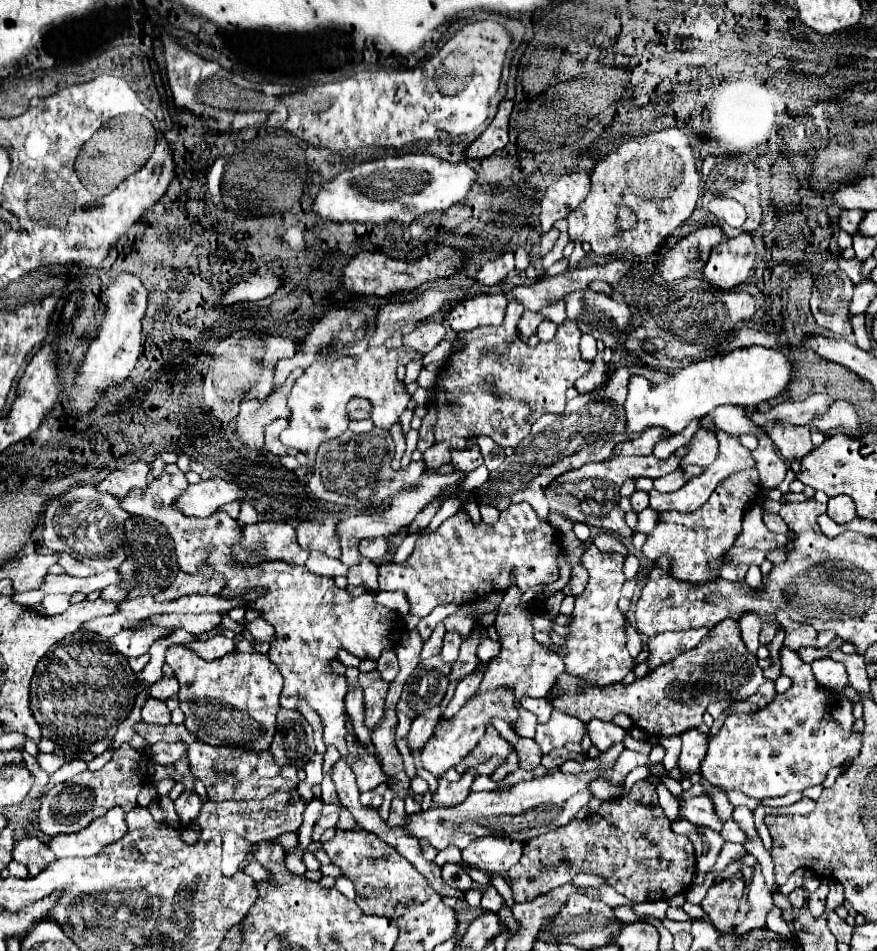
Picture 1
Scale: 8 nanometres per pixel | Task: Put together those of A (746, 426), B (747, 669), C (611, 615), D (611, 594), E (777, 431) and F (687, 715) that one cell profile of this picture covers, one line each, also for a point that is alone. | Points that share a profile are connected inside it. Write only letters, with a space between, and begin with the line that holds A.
A
B F
C D
E

